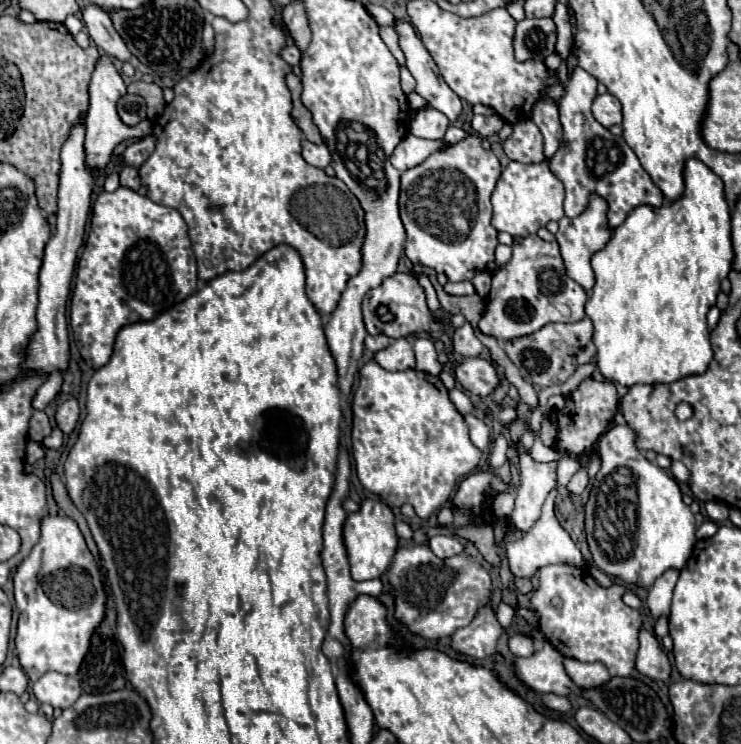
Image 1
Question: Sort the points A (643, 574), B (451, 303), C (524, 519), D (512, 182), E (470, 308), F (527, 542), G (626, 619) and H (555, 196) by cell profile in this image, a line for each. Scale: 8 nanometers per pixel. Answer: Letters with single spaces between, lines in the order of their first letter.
A
B E
C
D H
F
G

